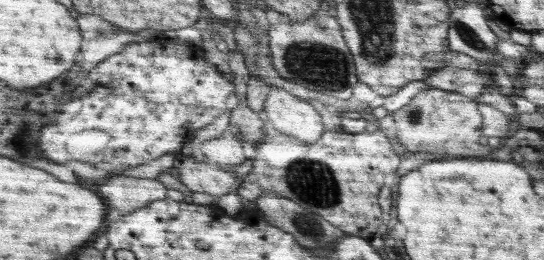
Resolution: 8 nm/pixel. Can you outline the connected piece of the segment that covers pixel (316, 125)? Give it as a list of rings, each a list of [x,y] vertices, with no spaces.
[[[262,83],[266,87],[267,98],[264,100],[264,110],[273,127],[282,134],[303,139],[306,143],[316,143],[326,131],[326,119],[322,119],[321,111],[314,107],[313,103],[306,99],[299,99],[298,95],[292,95],[272,85]]]

